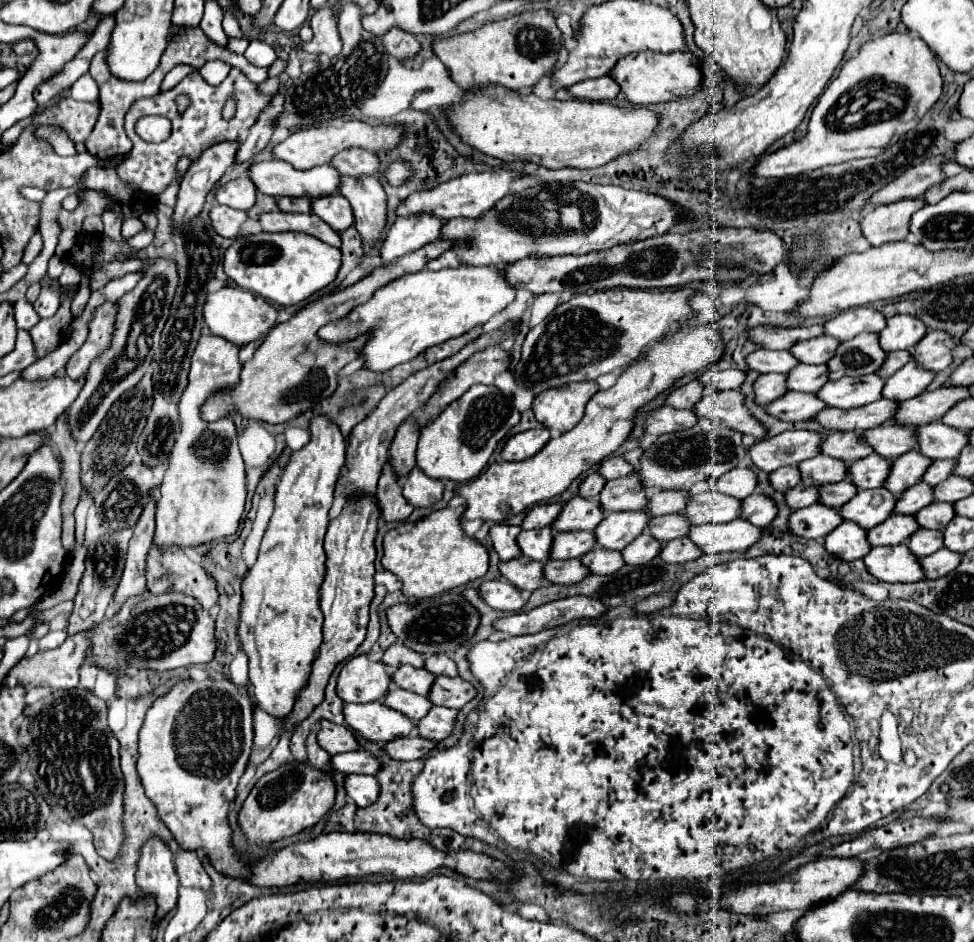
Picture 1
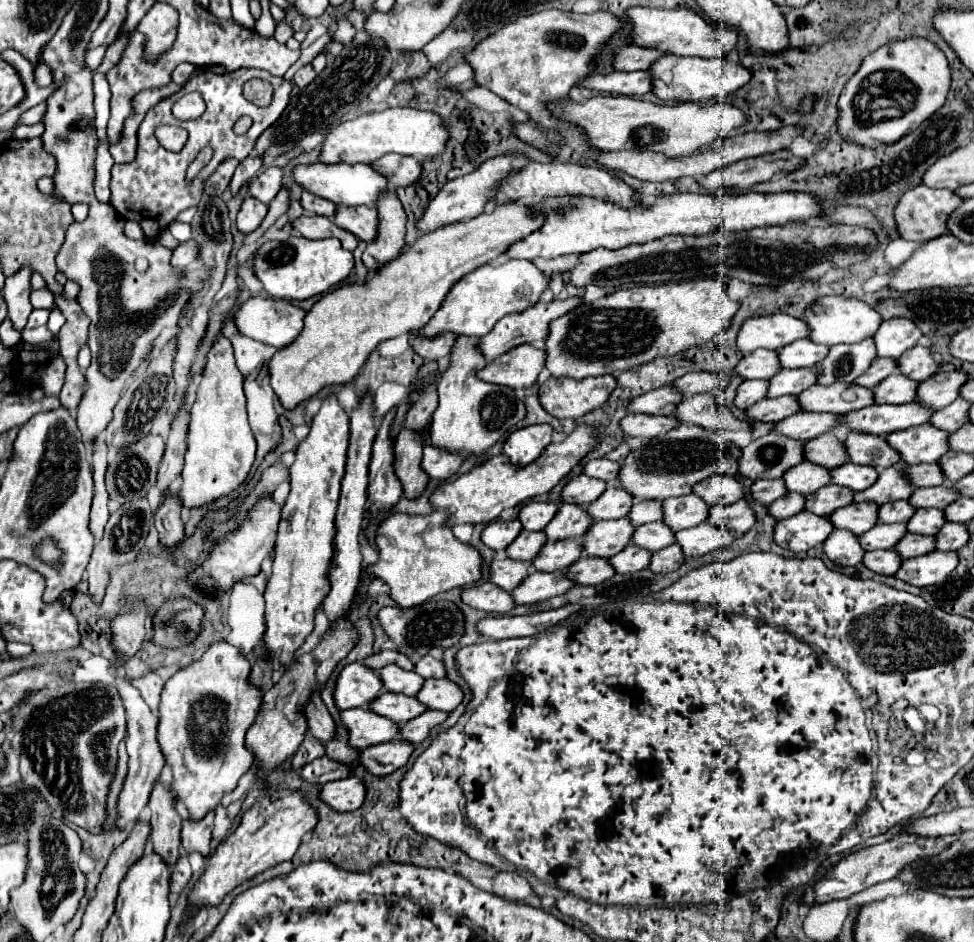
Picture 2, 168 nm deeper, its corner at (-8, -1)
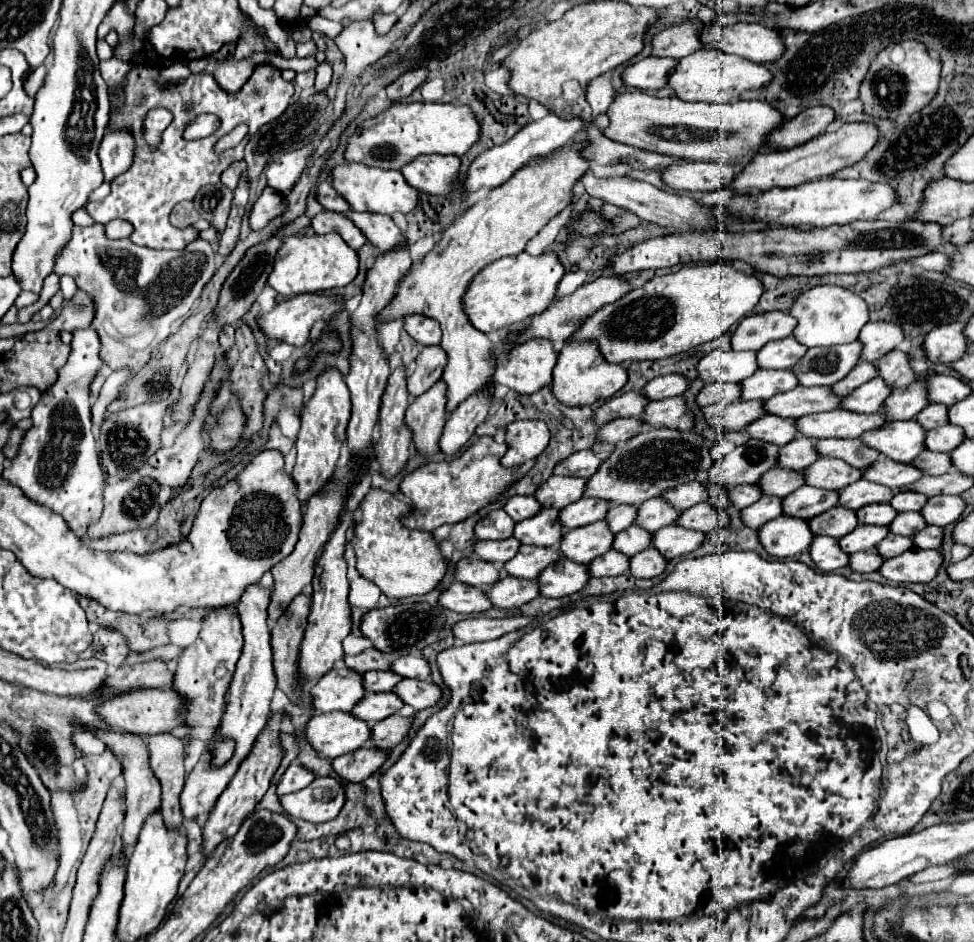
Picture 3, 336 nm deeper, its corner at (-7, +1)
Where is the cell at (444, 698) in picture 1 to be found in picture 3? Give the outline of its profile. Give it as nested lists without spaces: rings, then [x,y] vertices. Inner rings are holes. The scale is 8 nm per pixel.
[[[401,680],[399,686],[393,688],[393,692],[413,710],[423,710],[429,706],[435,706],[441,698],[441,690],[425,680]]]

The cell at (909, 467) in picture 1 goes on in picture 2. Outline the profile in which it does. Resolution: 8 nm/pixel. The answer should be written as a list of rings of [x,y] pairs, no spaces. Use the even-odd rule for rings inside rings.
[[[900,460],[900,462],[892,464],[890,468],[882,470],[882,474],[878,476],[878,480],[872,488],[866,488],[864,492],[854,494],[854,502],[876,500],[878,504],[886,504],[886,502],[894,502],[894,500],[902,500],[902,498],[908,500],[914,492],[914,486],[908,482],[904,468],[908,468],[908,464],[904,464]]]

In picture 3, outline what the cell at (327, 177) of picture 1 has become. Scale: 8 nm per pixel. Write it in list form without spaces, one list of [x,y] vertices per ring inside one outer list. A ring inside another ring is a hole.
[[[347,164],[347,166],[337,166],[333,170],[333,186],[337,188],[343,198],[351,204],[353,210],[357,212],[377,212],[377,214],[407,214],[417,206],[419,200],[419,190],[409,186],[407,180],[399,170],[375,170],[371,166],[359,166],[359,164]]]

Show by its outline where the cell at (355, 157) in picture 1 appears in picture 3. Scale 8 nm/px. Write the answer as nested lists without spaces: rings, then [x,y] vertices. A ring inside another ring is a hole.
[[[429,154],[415,158],[415,162],[403,166],[401,172],[417,190],[433,196],[449,196],[459,180],[459,166],[461,160],[453,154]]]

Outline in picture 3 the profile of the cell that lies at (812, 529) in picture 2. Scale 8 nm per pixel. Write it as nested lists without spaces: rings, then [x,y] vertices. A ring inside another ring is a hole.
[[[781,514],[779,518],[763,524],[759,528],[759,542],[767,550],[767,554],[775,558],[789,558],[809,548],[813,534],[807,522],[799,518],[787,518]]]

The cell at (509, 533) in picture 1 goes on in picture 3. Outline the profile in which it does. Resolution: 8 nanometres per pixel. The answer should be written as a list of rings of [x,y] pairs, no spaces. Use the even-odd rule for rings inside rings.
[[[491,510],[475,524],[475,536],[479,540],[505,540],[513,536],[515,522],[505,510]]]

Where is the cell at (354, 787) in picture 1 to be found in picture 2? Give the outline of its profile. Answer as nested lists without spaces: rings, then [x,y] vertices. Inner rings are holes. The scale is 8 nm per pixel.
[[[350,776],[346,780],[336,780],[328,782],[322,786],[320,798],[332,806],[334,810],[346,812],[346,810],[356,810],[364,804],[366,798],[366,786],[360,778]]]

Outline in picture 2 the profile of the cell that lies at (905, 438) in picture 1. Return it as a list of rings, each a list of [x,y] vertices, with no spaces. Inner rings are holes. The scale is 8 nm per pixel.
[[[850,432],[844,446],[850,456],[850,462],[854,464],[870,464],[878,470],[884,470],[900,460],[900,452],[892,450],[886,436]]]

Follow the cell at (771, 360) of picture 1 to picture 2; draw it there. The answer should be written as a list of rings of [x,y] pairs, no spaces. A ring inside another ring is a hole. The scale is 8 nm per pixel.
[[[756,350],[740,360],[736,366],[736,374],[744,376],[746,380],[752,378],[772,378],[776,372],[782,370],[782,364],[778,360],[778,352],[774,350]]]

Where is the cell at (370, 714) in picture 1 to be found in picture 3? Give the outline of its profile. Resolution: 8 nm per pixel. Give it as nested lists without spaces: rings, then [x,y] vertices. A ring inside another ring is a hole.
[[[343,712],[315,714],[305,726],[305,740],[317,756],[333,760],[359,750],[369,740],[369,726],[363,720]]]

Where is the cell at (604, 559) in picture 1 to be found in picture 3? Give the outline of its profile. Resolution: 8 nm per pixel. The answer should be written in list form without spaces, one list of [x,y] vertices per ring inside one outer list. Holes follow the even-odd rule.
[[[559,558],[559,562],[551,562],[539,576],[539,592],[547,598],[563,598],[573,592],[579,592],[587,584],[587,566],[579,566],[575,562],[567,562],[567,558]]]

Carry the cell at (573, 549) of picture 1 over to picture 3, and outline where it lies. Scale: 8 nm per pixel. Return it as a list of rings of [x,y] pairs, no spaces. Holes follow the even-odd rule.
[[[521,546],[515,558],[503,564],[503,570],[509,576],[535,580],[543,568],[559,558],[559,550],[555,548],[539,548],[539,546]]]

